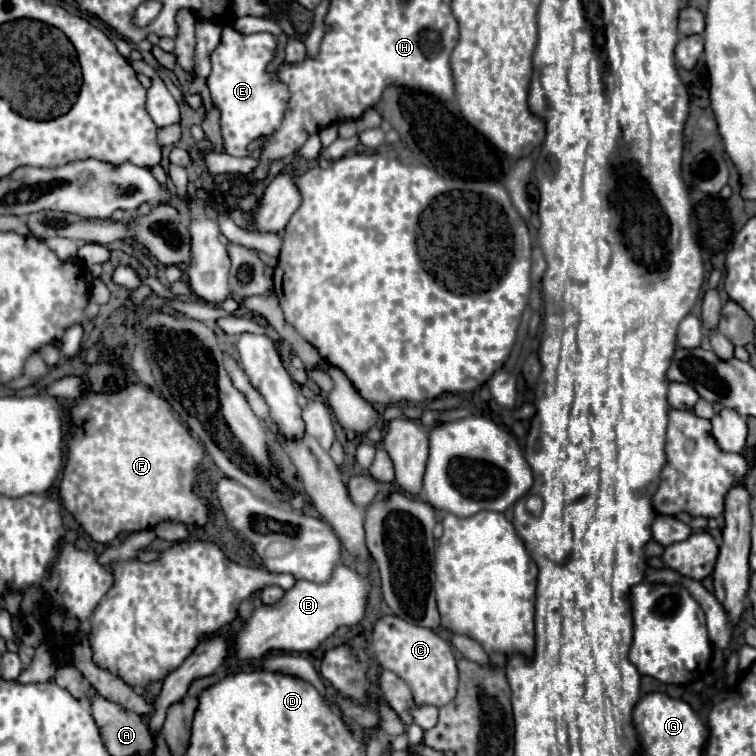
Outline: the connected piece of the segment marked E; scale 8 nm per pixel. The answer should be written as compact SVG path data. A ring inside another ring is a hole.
M226 26L220 46L212 52L212 72L208 76L208 88L212 104L220 108L220 128L224 150L230 156L250 156L248 144L260 136L274 132L284 116L286 100L290 96L286 84L278 82L266 72L266 66L276 54L276 38L268 32L240 34Z

